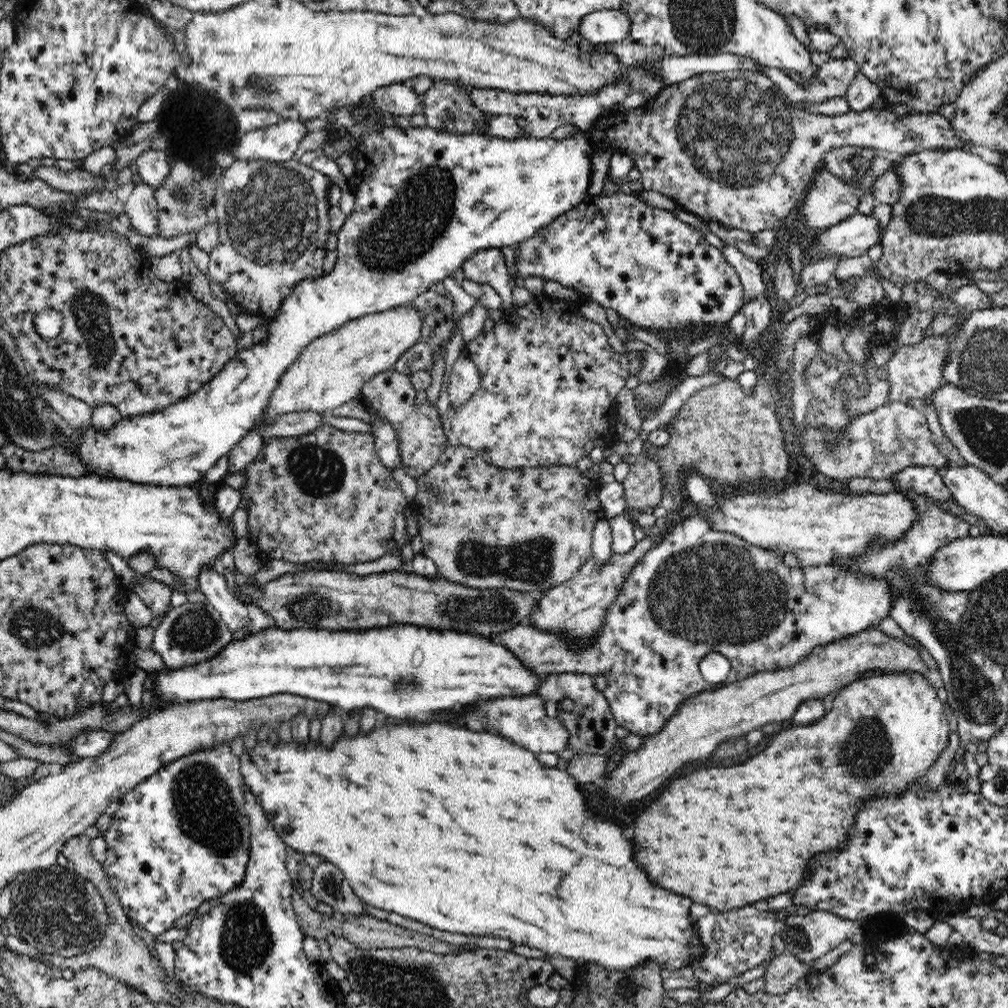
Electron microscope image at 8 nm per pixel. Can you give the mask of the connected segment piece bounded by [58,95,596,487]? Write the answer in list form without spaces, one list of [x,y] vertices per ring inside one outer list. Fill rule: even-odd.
[[[372,96],[364,97],[356,105],[341,106],[340,109],[334,109],[331,114],[331,126],[336,130],[338,135],[350,136],[351,154],[355,162],[355,170],[351,177],[347,180],[353,188],[354,194],[354,211],[350,216],[346,217],[344,225],[337,233],[338,244],[336,254],[338,260],[334,264],[334,269],[330,272],[325,272],[322,278],[312,278],[310,280],[302,280],[288,298],[284,300],[281,306],[280,313],[273,320],[264,319],[263,325],[267,322],[268,338],[264,342],[254,343],[250,348],[240,349],[237,356],[230,360],[220,374],[210,382],[193,392],[185,399],[176,402],[176,404],[167,406],[164,410],[154,412],[152,414],[138,414],[130,418],[122,418],[118,424],[114,424],[110,430],[98,430],[97,427],[90,426],[79,427],[73,430],[71,427],[63,424],[58,428],[60,433],[64,434],[62,443],[72,443],[78,449],[78,455],[84,462],[88,462],[86,467],[92,472],[104,474],[108,478],[118,478],[118,480],[128,480],[128,482],[136,482],[136,484],[156,484],[162,487],[177,487],[196,484],[204,478],[207,470],[210,470],[222,456],[228,455],[231,450],[250,432],[256,418],[264,411],[264,407],[269,403],[269,398],[274,389],[278,386],[282,375],[296,362],[296,358],[302,354],[304,348],[308,347],[315,339],[321,338],[323,335],[328,335],[330,332],[337,330],[342,324],[362,318],[362,316],[370,313],[381,313],[385,310],[394,309],[396,307],[409,304],[416,296],[420,296],[422,292],[426,292],[435,282],[443,281],[445,278],[451,277],[451,274],[462,267],[462,264],[468,258],[471,258],[478,251],[489,248],[499,248],[503,246],[514,246],[525,242],[527,239],[533,238],[544,227],[549,226],[558,216],[569,212],[570,210],[580,206],[586,202],[590,196],[588,194],[588,180],[591,172],[590,159],[596,146],[593,146],[592,138],[589,138],[587,131],[579,131],[576,137],[566,137],[562,140],[554,140],[551,136],[537,139],[532,136],[524,136],[518,138],[506,137],[491,137],[490,135],[478,134],[458,134],[447,133],[446,131],[434,130],[425,125],[423,127],[411,127],[408,125],[405,128],[400,128],[395,125],[384,127],[381,123],[383,114],[374,107]],[[358,105],[366,106],[368,114],[362,122],[356,122],[356,118],[352,115],[352,110]]]

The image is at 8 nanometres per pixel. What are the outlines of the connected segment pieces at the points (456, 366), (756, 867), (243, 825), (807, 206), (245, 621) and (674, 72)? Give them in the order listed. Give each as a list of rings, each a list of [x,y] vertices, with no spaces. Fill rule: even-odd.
[[[465,354],[460,356],[452,366],[450,383],[447,388],[452,405],[462,406],[478,390],[479,384],[480,376],[475,364]]]
[[[876,673],[860,678],[838,692],[832,710],[824,718],[810,725],[793,725],[787,730],[778,729],[770,744],[760,754],[747,759],[744,764],[730,768],[698,768],[686,772],[684,776],[672,778],[662,790],[662,794],[650,802],[634,822],[632,838],[634,846],[638,846],[638,862],[646,866],[646,874],[650,874],[650,878],[654,878],[654,882],[658,882],[658,886],[662,886],[664,890],[686,894],[688,898],[692,898],[692,902],[706,904],[711,910],[720,913],[790,892],[800,886],[804,878],[806,858],[810,860],[820,852],[833,851],[842,846],[849,828],[854,825],[854,818],[858,816],[860,809],[864,808],[866,801],[882,795],[899,795],[936,762],[936,758],[948,747],[950,729],[944,710],[945,706],[938,698],[937,689],[928,683],[927,678],[892,673]]]
[[[214,746],[210,750],[200,750],[196,754],[180,757],[178,760],[166,765],[160,772],[151,774],[140,784],[126,791],[126,794],[123,794],[120,800],[120,808],[113,815],[116,818],[112,817],[107,830],[101,833],[107,843],[106,859],[101,865],[104,873],[106,873],[107,881],[110,882],[110,888],[114,890],[127,916],[135,920],[144,930],[147,930],[156,938],[160,934],[164,934],[166,930],[173,928],[174,922],[178,918],[182,918],[184,914],[188,914],[191,910],[198,908],[204,900],[218,898],[218,896],[229,893],[232,889],[240,885],[245,877],[245,868],[249,861],[251,830],[248,816],[245,814],[244,782],[242,773],[238,769],[240,768],[238,758],[236,754],[232,754],[230,746]]]
[[[874,156],[870,170],[867,170],[866,174],[862,174],[862,178],[856,180],[856,182],[844,182],[821,167],[813,177],[808,196],[806,196],[806,200],[804,199],[804,204],[802,204],[802,220],[804,220],[806,229],[811,233],[826,230],[845,220],[845,218],[858,214],[860,198],[866,194],[866,191],[872,194],[871,188],[876,177],[888,171],[894,172],[895,164],[895,162],[888,159]]]
[[[214,567],[202,569],[199,590],[228,625],[235,632],[246,628],[249,633],[260,632],[268,627],[276,627],[273,618],[254,604],[241,603],[228,591],[225,577],[222,577]]]
[[[730,53],[710,55],[669,56],[658,60],[661,78],[671,85],[700,73],[715,73],[729,70],[758,71],[760,64],[751,58]]]

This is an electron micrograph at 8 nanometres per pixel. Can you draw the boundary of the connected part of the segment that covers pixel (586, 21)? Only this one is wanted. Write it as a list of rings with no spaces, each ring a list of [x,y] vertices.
[[[619,9],[599,10],[582,17],[578,30],[581,38],[586,38],[591,44],[608,46],[609,42],[622,40],[628,36],[630,23],[628,15],[624,12],[620,12]]]

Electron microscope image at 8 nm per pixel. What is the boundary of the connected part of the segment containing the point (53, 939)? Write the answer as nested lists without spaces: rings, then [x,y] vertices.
[[[71,867],[36,869],[22,874],[14,882],[11,902],[12,906],[8,917],[16,922],[16,928],[22,940],[42,953],[57,954],[64,958],[72,958],[96,948],[104,938],[109,923],[105,902],[100,891],[93,882],[74,872]]]

